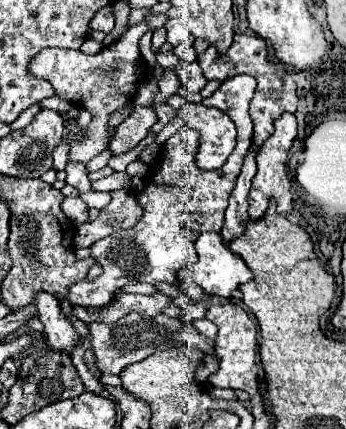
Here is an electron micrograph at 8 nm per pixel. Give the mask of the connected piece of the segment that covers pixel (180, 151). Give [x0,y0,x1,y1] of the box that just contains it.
[68,75,256,305]

